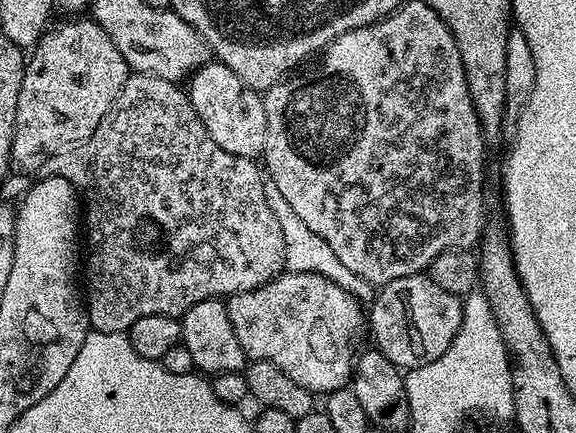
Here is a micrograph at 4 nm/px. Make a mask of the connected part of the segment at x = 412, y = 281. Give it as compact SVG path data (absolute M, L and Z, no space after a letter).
M425 273L407 275L383 285L368 308L368 330L374 338L373 343L383 355L394 362L401 370L421 368L437 361L449 349L449 344L457 336L464 313L463 299L450 294L434 283Z

